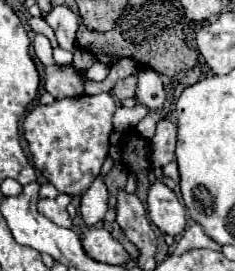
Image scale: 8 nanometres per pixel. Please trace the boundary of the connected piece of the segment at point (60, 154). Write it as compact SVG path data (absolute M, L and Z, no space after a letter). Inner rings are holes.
M101 92L95 96L75 96L61 98L53 104L37 104L23 118L23 138L33 152L33 166L57 188L57 192L67 194L71 198L81 196L91 182L101 174L101 166L107 158L115 164L123 164L119 148L111 146L109 150L109 134L113 132L113 114L117 102L111 92Z

